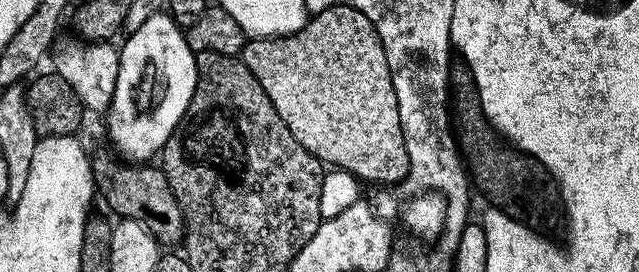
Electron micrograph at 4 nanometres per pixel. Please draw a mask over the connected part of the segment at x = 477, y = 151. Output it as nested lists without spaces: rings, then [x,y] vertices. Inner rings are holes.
[[[451,66],[449,86],[452,88],[452,130],[464,160],[464,166],[472,180],[490,198],[494,207],[503,211],[510,221],[525,223],[535,229],[550,233],[550,230],[564,219],[562,188],[552,177],[548,167],[536,157],[515,147],[502,138],[486,119],[480,101],[476,81],[469,66]],[[543,227],[543,228],[542,228]]]

